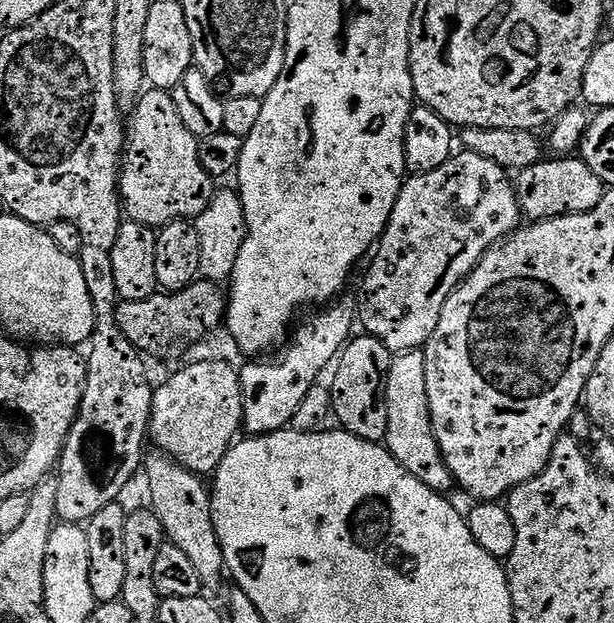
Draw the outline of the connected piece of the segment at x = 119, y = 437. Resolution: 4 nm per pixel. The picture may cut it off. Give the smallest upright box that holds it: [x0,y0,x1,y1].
[57,286,154,524]

